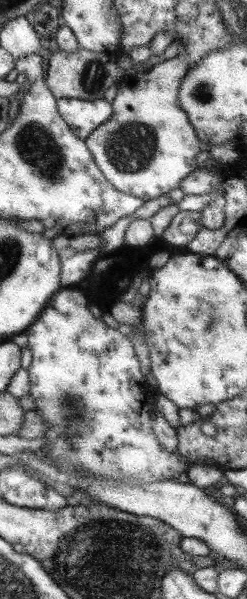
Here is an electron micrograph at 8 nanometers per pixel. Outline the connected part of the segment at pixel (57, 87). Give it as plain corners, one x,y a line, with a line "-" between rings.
82,47
72,53
54,50
51,52
45,83
57,100
78,98
90,102
98,101
104,99
104,92
126,74
116,63
117,60
108,54
90,52

